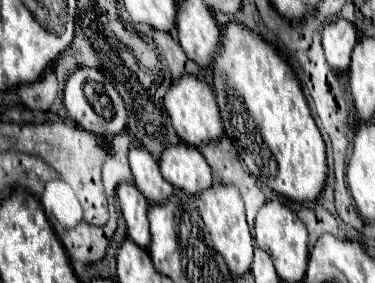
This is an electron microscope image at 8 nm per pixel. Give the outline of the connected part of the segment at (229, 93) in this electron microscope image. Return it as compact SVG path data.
M230 22L222 28L212 74L224 132L250 172L292 202L316 200L326 180L326 146L292 66L260 34Z

